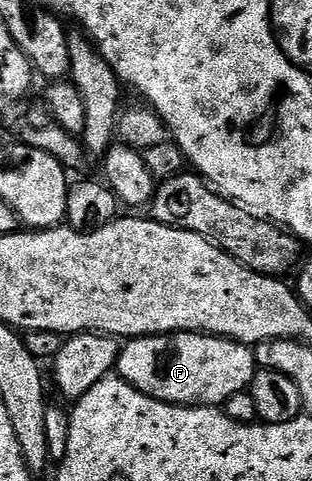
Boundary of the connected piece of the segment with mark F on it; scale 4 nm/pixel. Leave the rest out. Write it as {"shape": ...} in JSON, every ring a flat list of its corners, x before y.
{"shape":[[173,331,169,335,142,335,140,339,130,339,122,346,115,368,120,378,126,379,144,395,183,407,224,405,231,397,235,397,235,393,248,388,258,370,252,346,236,343,234,339,222,339,219,335,207,335,196,331]]}

